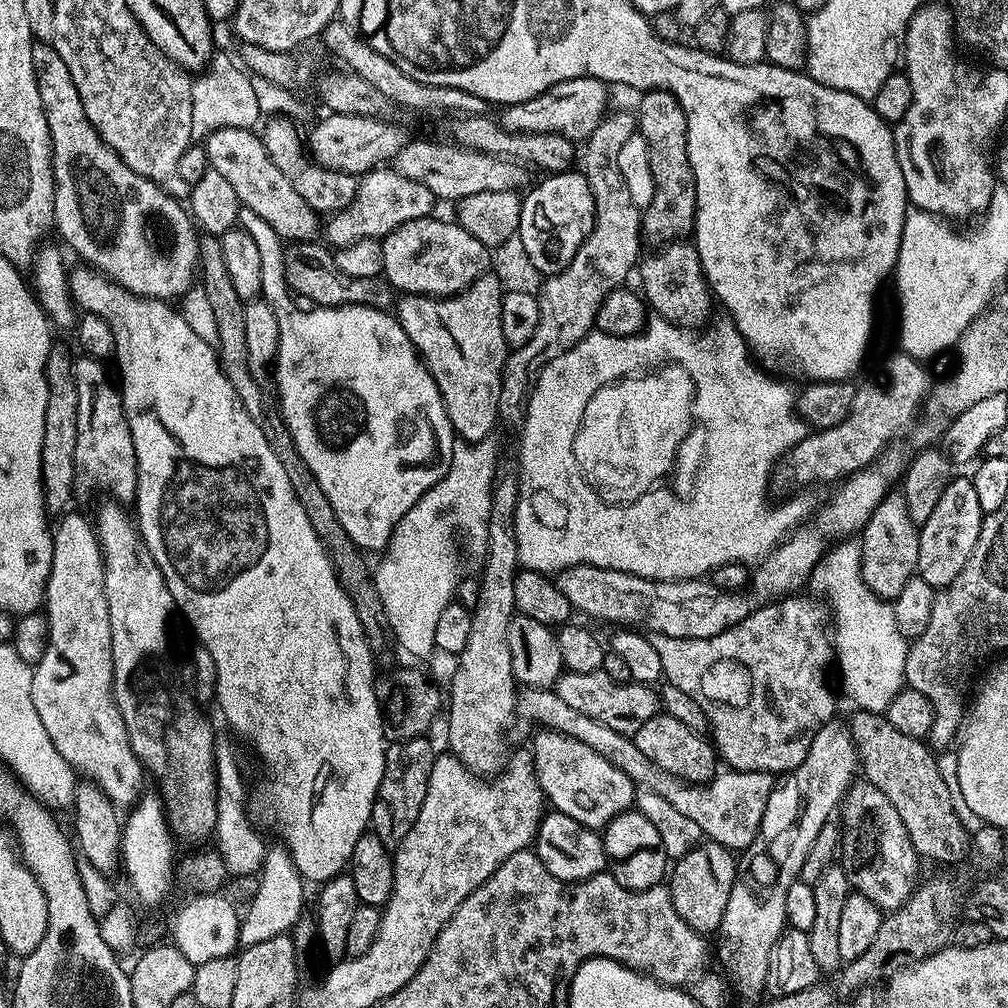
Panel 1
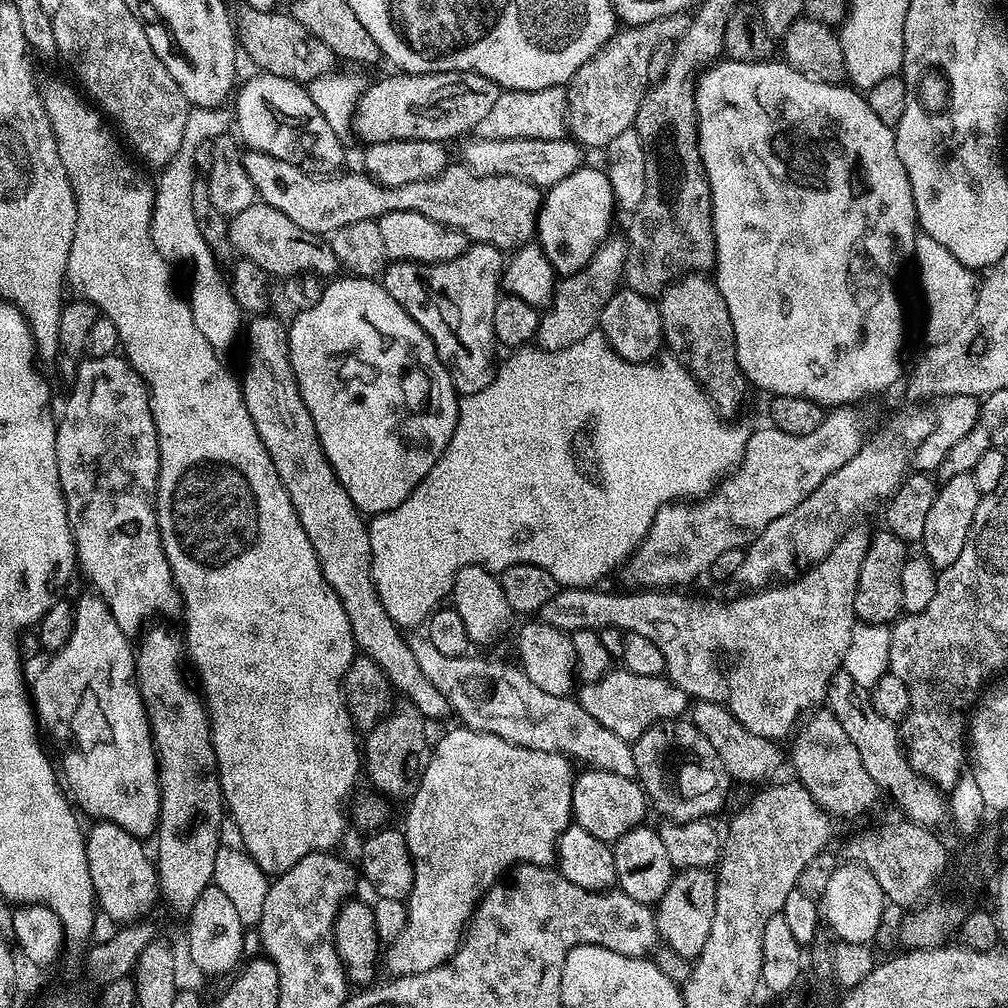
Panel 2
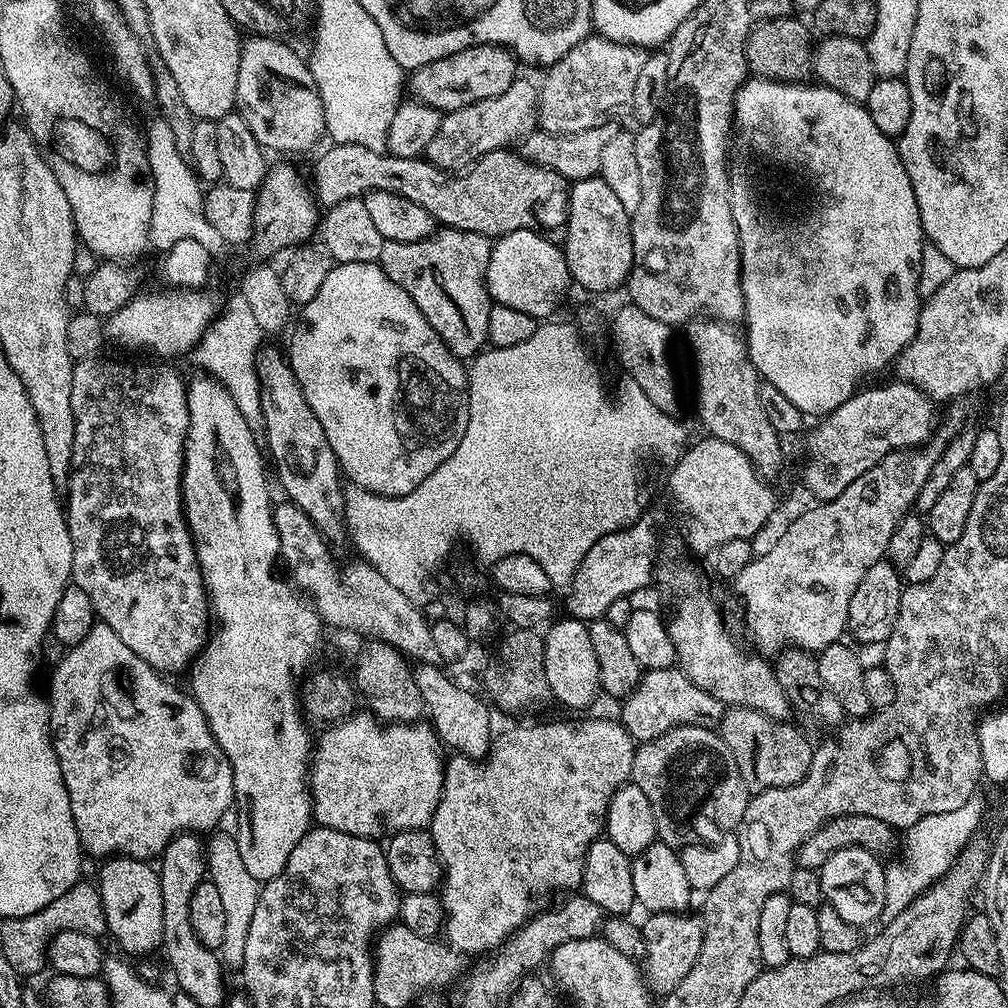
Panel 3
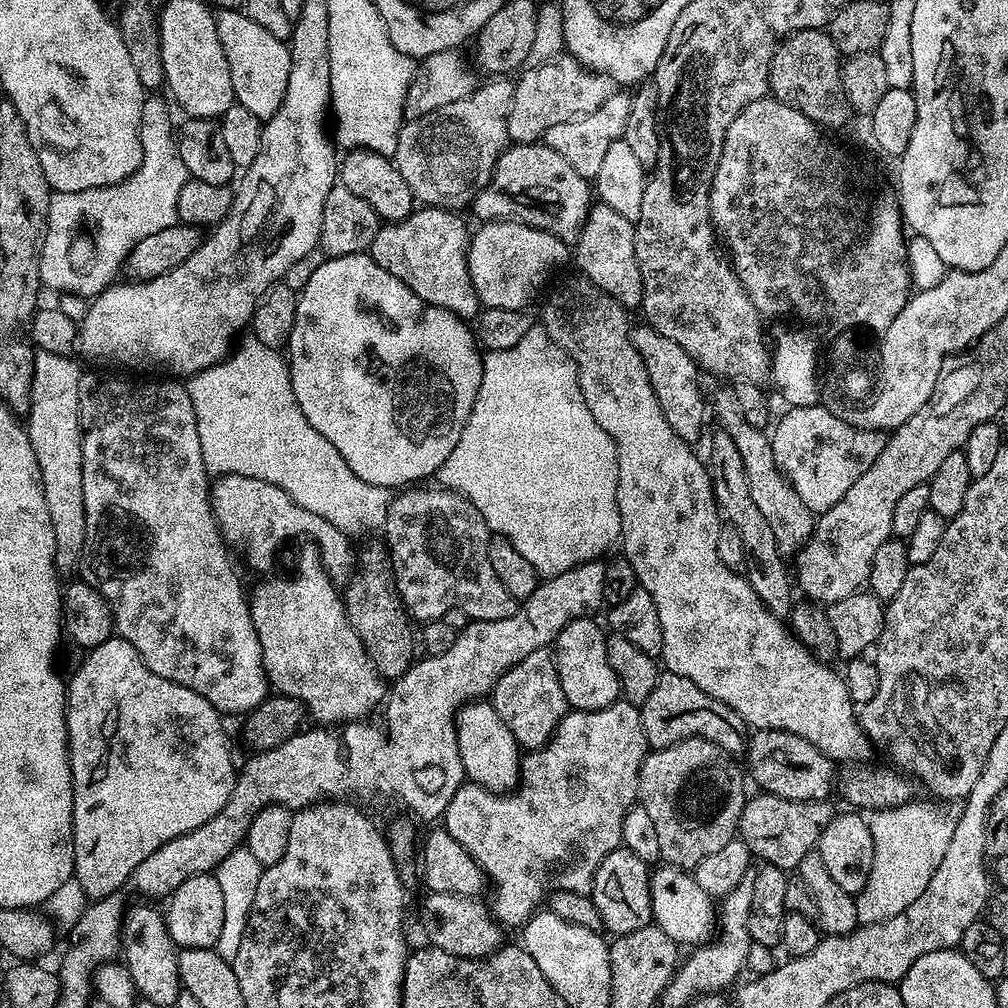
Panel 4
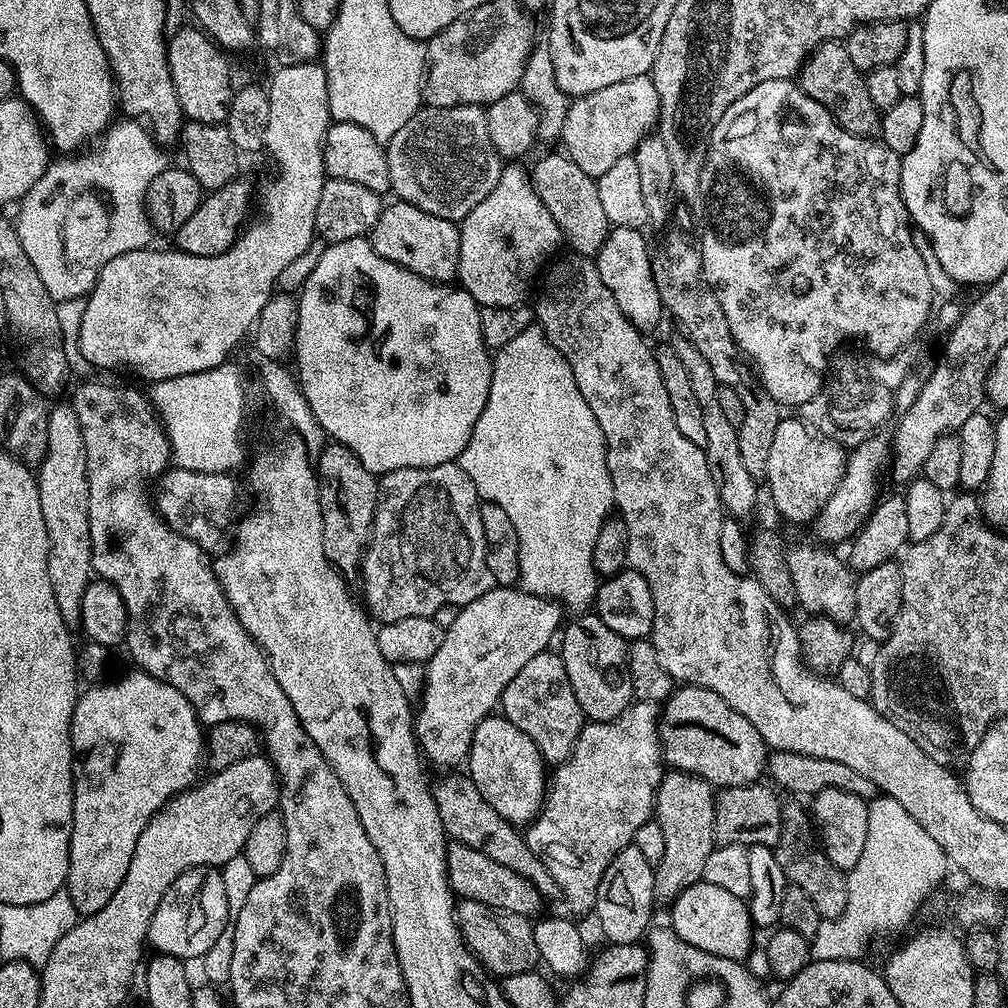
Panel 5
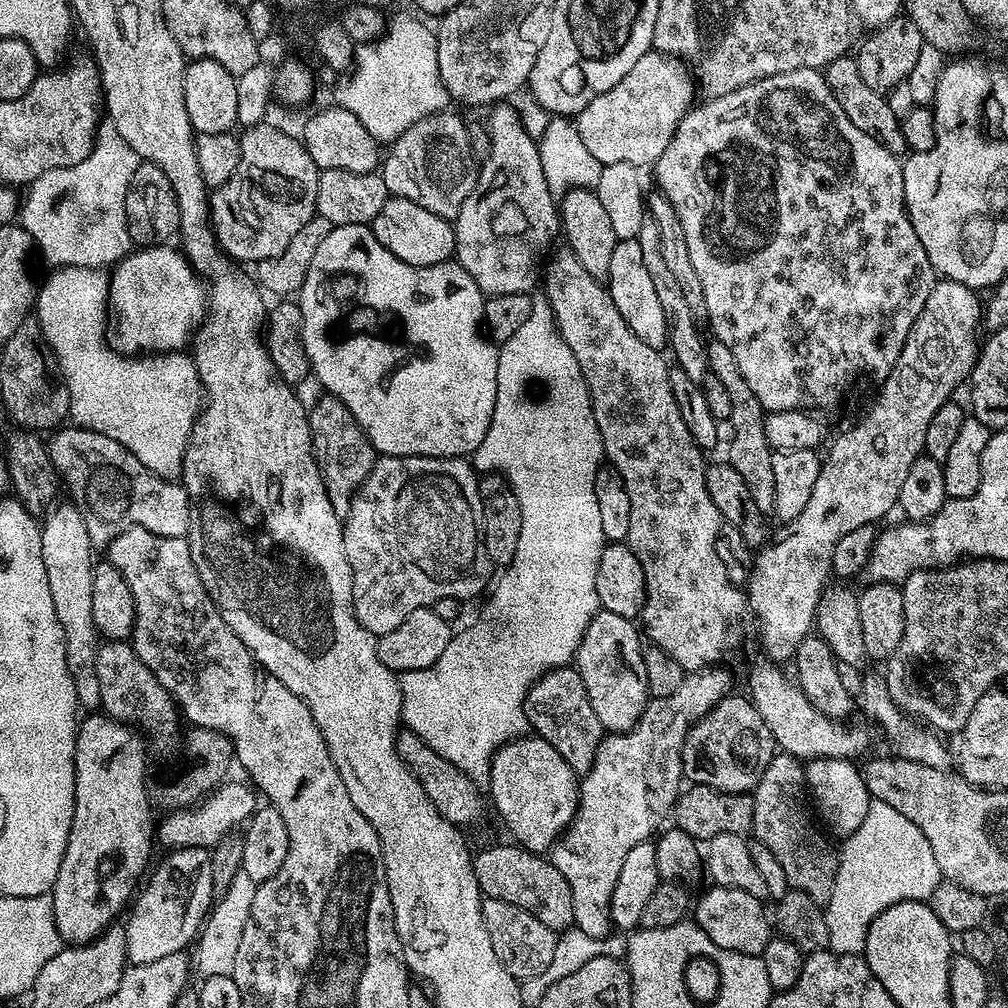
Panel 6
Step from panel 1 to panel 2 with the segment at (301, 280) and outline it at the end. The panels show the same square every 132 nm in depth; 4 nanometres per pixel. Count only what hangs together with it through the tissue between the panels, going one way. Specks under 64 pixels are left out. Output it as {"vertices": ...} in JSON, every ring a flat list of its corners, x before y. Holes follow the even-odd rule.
{"vertices":[[263,202,246,206,242,214,228,220,228,232,233,253,237,257,254,262,254,266,262,266,262,270,270,278,291,278,303,276,305,273,313,273,320,278,332,278,337,275,338,265,331,243,323,235,302,230,274,206]]}

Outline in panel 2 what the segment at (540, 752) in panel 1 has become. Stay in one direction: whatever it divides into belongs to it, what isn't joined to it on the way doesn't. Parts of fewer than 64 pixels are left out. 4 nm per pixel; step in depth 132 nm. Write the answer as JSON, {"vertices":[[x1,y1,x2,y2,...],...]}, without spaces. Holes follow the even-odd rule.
{"vertices":[[584,770,581,776,579,773,572,790,572,815,575,823,580,824,582,830,590,830,594,838,609,842,618,841,630,830,641,827,645,823,644,815,647,812,650,812,650,801,635,779,622,778,622,774,599,770]]}

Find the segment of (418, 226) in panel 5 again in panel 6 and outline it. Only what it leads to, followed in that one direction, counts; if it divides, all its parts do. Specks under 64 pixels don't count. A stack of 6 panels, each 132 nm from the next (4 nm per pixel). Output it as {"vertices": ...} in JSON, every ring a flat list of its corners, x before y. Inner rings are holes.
{"vertices":[[392,196,378,210,370,225,374,238,402,262,415,268,447,264,456,255,456,230,451,220,444,220,438,214,430,214,418,202,410,202,401,196]]}

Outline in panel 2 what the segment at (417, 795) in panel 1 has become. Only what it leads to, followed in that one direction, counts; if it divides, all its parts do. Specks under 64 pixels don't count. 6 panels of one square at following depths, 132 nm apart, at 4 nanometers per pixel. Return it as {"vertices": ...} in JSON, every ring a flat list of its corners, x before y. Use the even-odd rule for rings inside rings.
{"vertices":[[404,702,395,711,378,721,362,740,362,764,366,769,366,780,373,784,375,791,389,801,407,801,422,782,426,766,432,757,433,741,428,741,425,716,412,703]]}

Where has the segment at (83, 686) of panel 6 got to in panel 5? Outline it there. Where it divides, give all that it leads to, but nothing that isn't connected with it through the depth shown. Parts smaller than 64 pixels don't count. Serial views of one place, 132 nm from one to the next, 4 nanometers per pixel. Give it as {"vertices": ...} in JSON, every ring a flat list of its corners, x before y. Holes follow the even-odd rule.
{"vertices":[[64,402,48,413,46,430,46,458,38,465,38,483,42,518,46,518,48,531,48,569,50,586,54,586,54,598,69,629,80,628,80,603,86,586,92,583,92,543,88,521,88,475,86,474,86,446,82,442,82,430,78,414,71,403]]}

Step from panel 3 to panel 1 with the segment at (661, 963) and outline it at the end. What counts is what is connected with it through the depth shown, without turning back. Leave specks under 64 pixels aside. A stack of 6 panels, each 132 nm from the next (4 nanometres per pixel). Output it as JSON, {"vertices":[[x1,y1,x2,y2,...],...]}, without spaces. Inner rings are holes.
{"vertices":[[701,842,671,865,666,887,672,896,674,910,678,910,686,926,701,934,715,933,719,929,722,914,726,914,726,902,730,899,730,886,734,886,736,861,733,849,724,848,721,844]]}

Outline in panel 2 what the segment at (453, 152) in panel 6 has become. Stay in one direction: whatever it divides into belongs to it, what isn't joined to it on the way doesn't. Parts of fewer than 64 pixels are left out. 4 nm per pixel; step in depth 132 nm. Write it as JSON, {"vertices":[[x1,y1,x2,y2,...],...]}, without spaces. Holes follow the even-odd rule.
{"vertices":[[550,86,546,90,501,91,498,102,494,102,494,110,490,110,490,114,478,122,474,132,481,140,563,140,568,132,568,89,564,86]]}

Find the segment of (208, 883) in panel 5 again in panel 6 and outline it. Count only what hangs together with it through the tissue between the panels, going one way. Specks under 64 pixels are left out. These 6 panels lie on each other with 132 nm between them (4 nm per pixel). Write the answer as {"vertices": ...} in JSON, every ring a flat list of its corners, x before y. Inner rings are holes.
{"vertices":[[181,846,171,849,165,856,168,857,156,869,151,869,148,885,139,889,131,905,132,913,131,908,127,913,124,933,129,965,158,962,158,958,166,958,166,954,184,952,187,944,189,947,200,935,210,912,209,889,196,884,200,880,200,868,209,867,209,849]]}

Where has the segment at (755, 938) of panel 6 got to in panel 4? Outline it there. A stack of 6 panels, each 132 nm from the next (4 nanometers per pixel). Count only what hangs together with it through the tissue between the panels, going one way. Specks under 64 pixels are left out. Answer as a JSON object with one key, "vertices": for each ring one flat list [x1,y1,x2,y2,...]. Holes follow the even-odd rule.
{"vertices":[[660,866,651,873,651,877,650,902,654,923,666,930,677,946,699,946,713,939,718,928,718,908,713,897,708,896,702,886,698,886,695,875,682,868]]}

